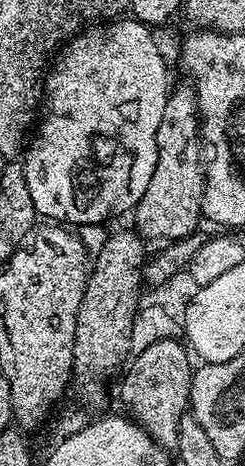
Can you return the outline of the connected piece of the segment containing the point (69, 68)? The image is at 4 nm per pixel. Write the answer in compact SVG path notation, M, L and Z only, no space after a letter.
M117 17L111 21L101 22L99 25L89 26L87 29L73 35L71 39L67 40L63 50L55 56L54 62L51 64L50 70L42 83L40 128L38 128L38 123L22 156L26 184L34 199L34 209L37 210L40 217L48 218L45 220L55 221L60 225L81 225L85 223L104 225L108 223L107 219L112 219L115 215L124 215L127 211L129 214L138 205L138 201L142 201L142 193L146 193L146 185L150 185L150 177L154 177L158 121L162 121L162 109L166 109L166 101L170 94L168 67L164 64L164 55L160 52L160 47L156 44L156 39L152 36L152 33L154 31L151 26L140 23L139 20L133 17Z

